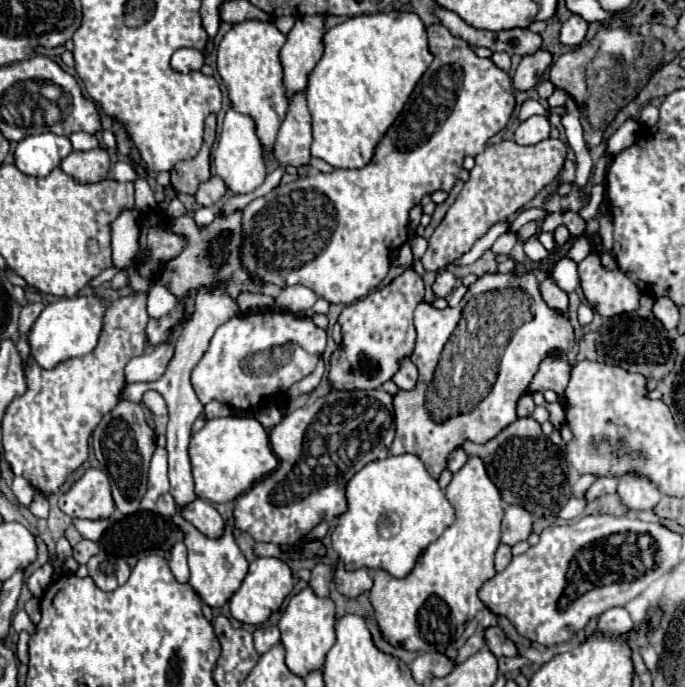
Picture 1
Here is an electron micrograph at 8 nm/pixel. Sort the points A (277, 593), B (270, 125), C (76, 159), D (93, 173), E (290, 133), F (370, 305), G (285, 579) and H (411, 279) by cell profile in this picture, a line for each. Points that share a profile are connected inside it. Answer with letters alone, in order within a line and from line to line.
A G
B
C D
E
F H

